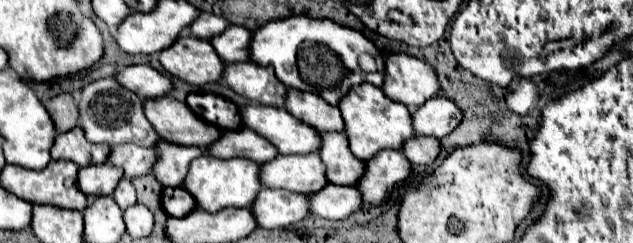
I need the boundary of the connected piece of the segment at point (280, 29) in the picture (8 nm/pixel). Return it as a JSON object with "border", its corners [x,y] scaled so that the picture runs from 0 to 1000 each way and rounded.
{"border":[[[458,66],[449,82],[427,82],[423,99],[404,115],[398,140],[389,115],[360,107],[354,132],[335,148],[332,181],[338,189],[351,255],[389,255],[395,230],[401,263],[430,280],[436,321],[449,354],[480,370],[480,379],[499,379],[524,436],[534,428],[537,395],[543,395],[543,379],[550,379],[553,354],[572,337],[572,313],[566,296],[566,230],[575,214],[591,230],[597,263],[597,288],[578,305],[575,337],[585,337],[591,354],[607,337],[607,239],[600,230],[597,198],[581,156],[575,156],[566,123],[537,107],[524,82]]]}

